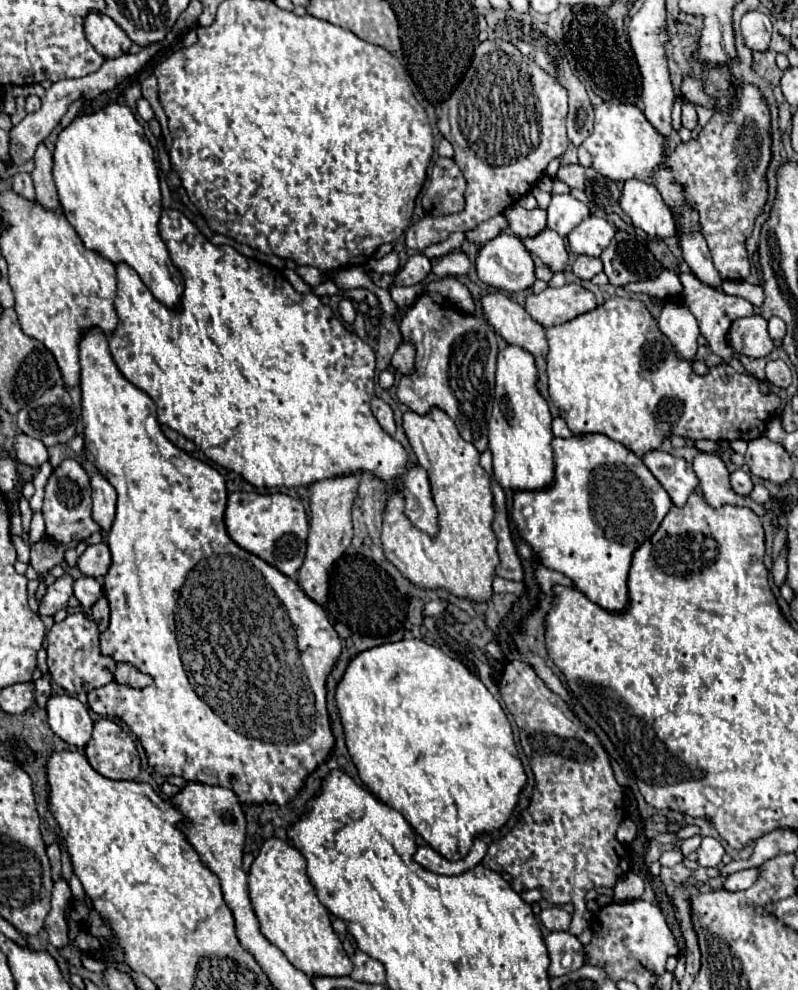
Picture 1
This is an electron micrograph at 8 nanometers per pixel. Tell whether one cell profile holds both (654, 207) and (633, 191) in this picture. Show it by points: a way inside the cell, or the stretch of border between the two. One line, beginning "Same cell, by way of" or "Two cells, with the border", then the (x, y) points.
Same cell, by way of (644, 200)

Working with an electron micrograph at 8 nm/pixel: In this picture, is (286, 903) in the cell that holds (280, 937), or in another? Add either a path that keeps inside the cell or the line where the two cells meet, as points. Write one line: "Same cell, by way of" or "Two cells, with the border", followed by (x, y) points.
Same cell, by way of (278, 933), (282, 907)

